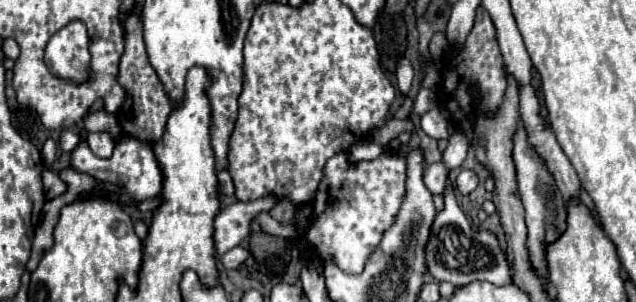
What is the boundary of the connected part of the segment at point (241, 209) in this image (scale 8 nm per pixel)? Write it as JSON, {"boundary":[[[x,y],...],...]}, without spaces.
{"boundary":[[[258,198],[254,202],[234,202],[224,208],[214,220],[214,248],[222,256],[230,248],[238,246],[248,236],[252,218],[260,212],[268,212],[276,206],[276,198]]]}

